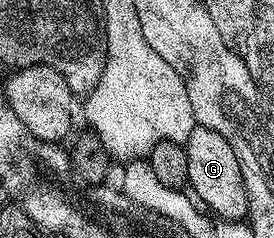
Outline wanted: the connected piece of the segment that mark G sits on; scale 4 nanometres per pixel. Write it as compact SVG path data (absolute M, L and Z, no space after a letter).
M194 126L191 137L183 145L187 153L188 186L214 211L221 221L241 221L249 214L249 194L239 169L239 157L235 149L222 135L209 127Z

